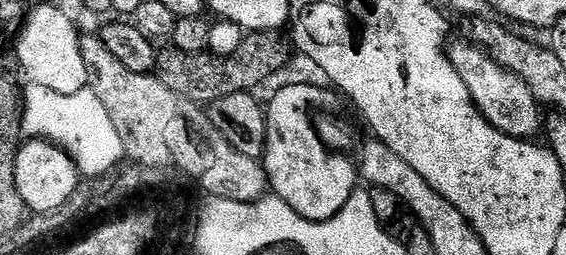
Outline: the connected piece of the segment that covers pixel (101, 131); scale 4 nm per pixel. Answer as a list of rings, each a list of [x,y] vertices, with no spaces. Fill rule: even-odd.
[[[26,85],[23,90],[21,133],[26,139],[44,140],[66,150],[86,179],[100,179],[108,175],[108,170],[125,158],[123,140],[119,140],[119,132],[115,132],[115,124],[111,124],[111,116],[107,116],[103,100],[99,100],[99,96],[88,88],[74,94],[60,94],[51,92],[51,88]]]

